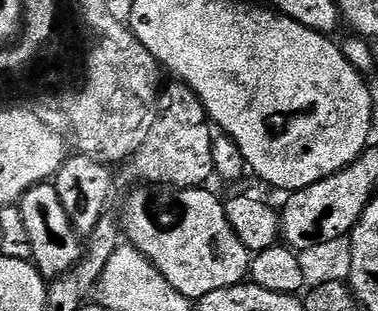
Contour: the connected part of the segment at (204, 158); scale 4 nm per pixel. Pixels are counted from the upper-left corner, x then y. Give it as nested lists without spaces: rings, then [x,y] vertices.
[[[179,80],[173,83],[173,86],[163,87],[162,105],[151,123],[152,131],[150,126],[142,145],[130,159],[130,167],[132,166],[133,176],[140,182],[153,182],[156,186],[176,186],[177,191],[194,190],[213,181],[214,130],[196,93]]]

